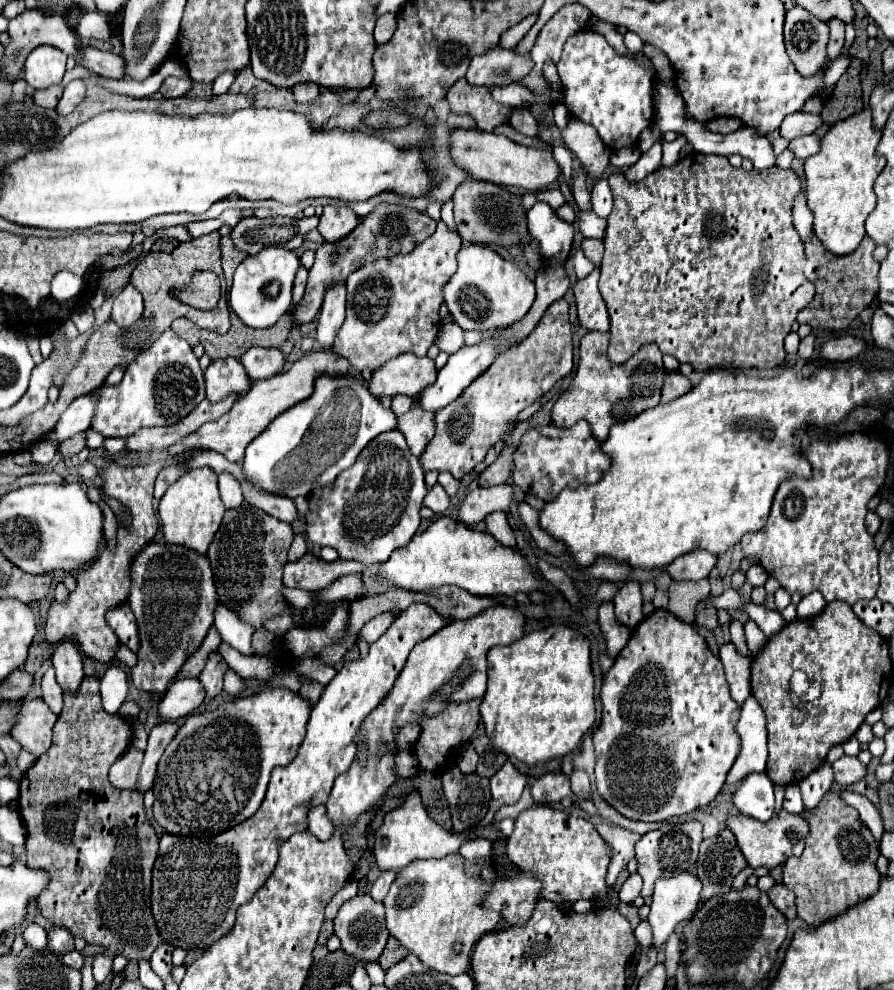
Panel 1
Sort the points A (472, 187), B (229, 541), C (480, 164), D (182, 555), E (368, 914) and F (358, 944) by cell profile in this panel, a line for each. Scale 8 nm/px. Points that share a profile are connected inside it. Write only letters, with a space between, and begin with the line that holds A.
A
B
C
D
E F

